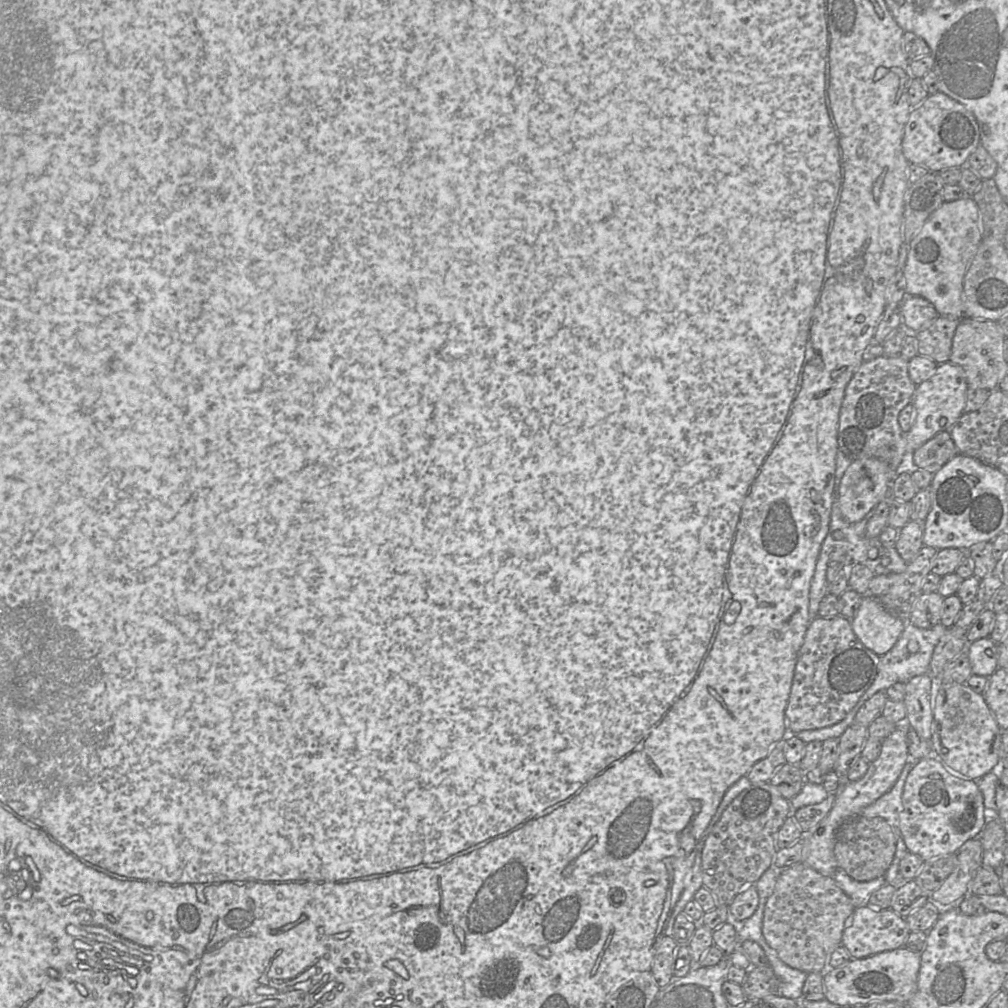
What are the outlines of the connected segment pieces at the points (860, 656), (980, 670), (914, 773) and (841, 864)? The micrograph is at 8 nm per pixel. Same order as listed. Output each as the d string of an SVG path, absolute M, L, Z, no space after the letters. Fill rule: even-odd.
M841 615L811 619L798 652L785 709L788 733L825 728L844 719L875 680L879 658L856 637L851 619Z
M989 637L969 643L966 652L971 664L972 674L989 677L999 668L998 643Z
M935 756L916 760L904 784L899 826L909 852L923 861L955 855L968 840L979 838L989 812L976 781L947 768Z
M862 814L846 820L837 830L834 854L838 869L856 881L870 881L884 877L895 857L896 839L891 826L881 817Z

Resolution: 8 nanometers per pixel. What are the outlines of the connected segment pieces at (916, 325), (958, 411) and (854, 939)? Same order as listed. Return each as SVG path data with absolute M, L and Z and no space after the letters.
M907 296L900 305L900 313L901 327L908 333L915 333L915 336L940 317L933 304L919 296Z
M951 362L938 364L934 375L916 387L912 400L915 419L909 431L905 432L908 455L911 455L936 434L943 431L949 432L964 413L968 389L964 370Z
M863 906L854 908L851 916L847 919L841 945L847 949L852 958L861 959L903 947L909 933L905 919L891 909Z

